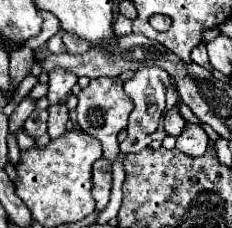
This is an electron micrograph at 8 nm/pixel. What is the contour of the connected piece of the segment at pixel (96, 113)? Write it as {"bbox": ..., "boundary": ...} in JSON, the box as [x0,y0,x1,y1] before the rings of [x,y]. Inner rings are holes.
{"bbox":[77,77,133,165],"boundary":[[[99,77],[93,79],[85,89],[81,89],[79,93],[79,105],[77,105],[77,123],[81,125],[81,129],[99,139],[103,150],[103,157],[113,165],[117,161],[119,155],[119,141],[117,135],[119,131],[123,131],[127,127],[127,119],[129,113],[133,109],[131,99],[125,95],[123,85],[115,79],[107,79],[107,77]]]}

